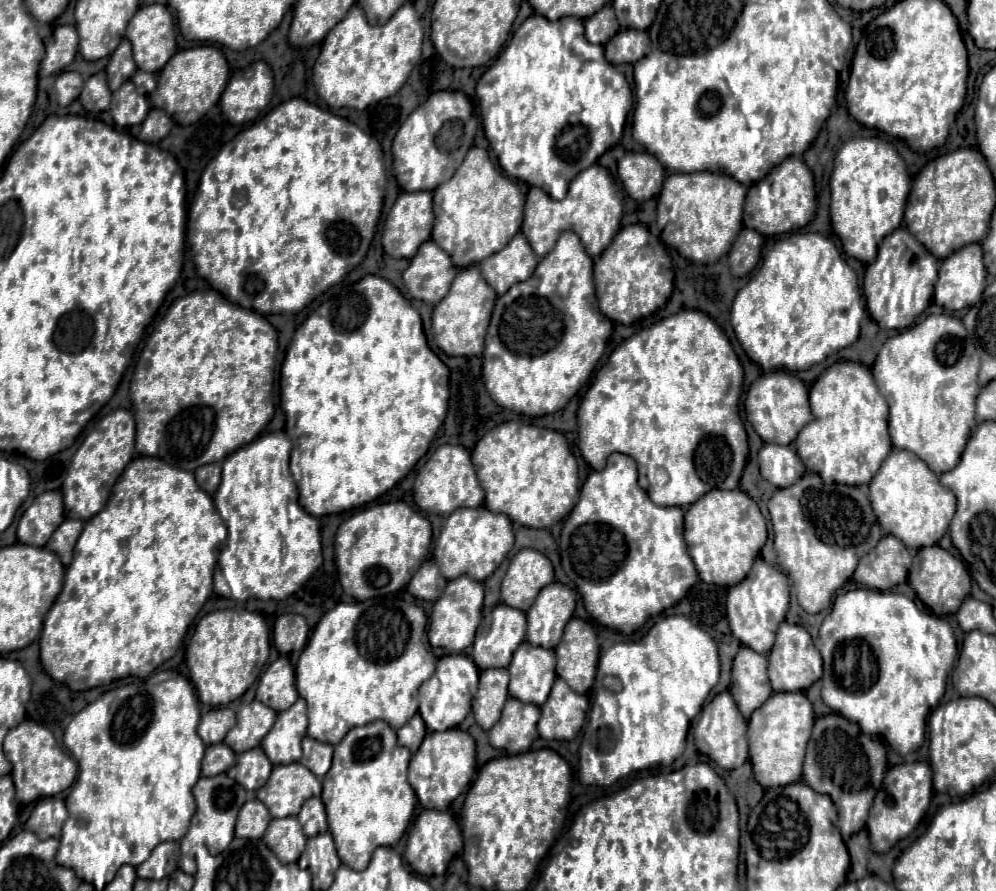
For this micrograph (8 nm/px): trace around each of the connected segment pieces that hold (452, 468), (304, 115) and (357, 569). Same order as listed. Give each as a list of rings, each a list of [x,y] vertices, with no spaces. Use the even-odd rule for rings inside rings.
[[[442,444],[418,470],[414,480],[414,502],[430,514],[450,514],[454,508],[478,508],[484,502],[484,492],[478,482],[470,452],[458,444]]]
[[[292,98],[288,102],[282,102],[252,126],[236,134],[230,142],[226,142],[216,158],[210,160],[204,174],[200,176],[198,190],[194,204],[190,208],[188,216],[188,230],[186,240],[190,244],[190,250],[194,252],[196,270],[202,278],[210,282],[214,290],[224,294],[228,300],[240,304],[242,308],[256,310],[260,314],[284,314],[284,312],[300,312],[306,304],[310,304],[316,296],[324,294],[330,286],[342,282],[342,278],[362,260],[362,256],[368,252],[368,246],[374,238],[374,230],[382,212],[382,200],[384,200],[384,188],[386,188],[386,170],[382,160],[382,148],[376,138],[371,134],[360,130],[356,124],[348,122],[346,118],[340,118],[328,110],[306,102],[304,98]]]
[[[406,502],[376,504],[356,512],[340,524],[334,538],[336,568],[344,592],[356,600],[370,600],[402,590],[410,582],[414,566],[418,570],[424,562],[430,542],[430,522]]]

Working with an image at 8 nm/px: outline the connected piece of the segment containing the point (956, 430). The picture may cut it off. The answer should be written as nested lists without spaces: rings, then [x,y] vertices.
[[[932,314],[920,324],[888,338],[876,356],[872,374],[874,374],[880,394],[886,398],[890,406],[888,426],[890,426],[890,438],[892,438],[894,448],[904,448],[904,450],[914,452],[938,476],[954,468],[954,464],[958,464],[960,460],[962,448],[966,446],[966,440],[972,428],[976,426],[974,404],[980,392],[978,370],[980,370],[980,356],[972,340],[968,338],[968,332],[962,320],[954,316]]]

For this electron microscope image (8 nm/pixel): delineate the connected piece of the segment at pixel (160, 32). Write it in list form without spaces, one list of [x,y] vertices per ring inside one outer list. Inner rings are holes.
[[[142,6],[128,24],[126,38],[132,42],[134,62],[144,72],[160,72],[176,52],[174,24],[166,6]]]

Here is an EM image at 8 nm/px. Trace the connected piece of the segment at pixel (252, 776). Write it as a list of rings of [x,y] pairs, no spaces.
[[[252,748],[238,754],[236,764],[228,770],[228,776],[232,780],[238,780],[238,784],[242,784],[246,790],[258,790],[262,788],[262,784],[266,784],[270,772],[272,764],[262,752],[262,748]]]

